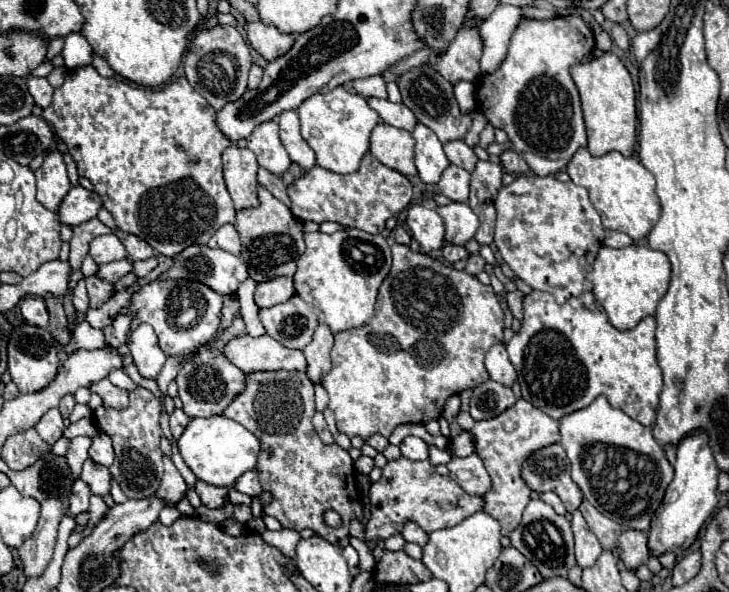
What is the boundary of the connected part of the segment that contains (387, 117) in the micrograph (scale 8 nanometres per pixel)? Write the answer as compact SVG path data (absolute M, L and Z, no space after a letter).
M369 98L367 102L381 116L381 120L385 124L395 126L395 128L403 128L409 132L415 128L417 118L413 116L413 112L405 104L393 104L393 102L381 100L381 98Z

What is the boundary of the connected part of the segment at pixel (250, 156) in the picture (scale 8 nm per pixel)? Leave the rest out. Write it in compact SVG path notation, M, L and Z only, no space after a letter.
M229 146L223 152L223 176L235 210L257 206L257 158L249 148Z

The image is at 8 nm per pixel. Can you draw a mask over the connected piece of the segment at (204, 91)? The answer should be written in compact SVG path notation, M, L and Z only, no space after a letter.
M215 26L211 30L201 30L197 34L193 48L185 56L185 76L189 84L215 110L221 110L227 102L233 102L247 90L247 74L251 64L251 50L243 34L239 34L233 26Z

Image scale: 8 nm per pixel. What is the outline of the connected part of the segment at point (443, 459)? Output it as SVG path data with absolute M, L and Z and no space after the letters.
M429 444L429 462L431 464L447 464L451 460L451 454L447 452L447 450L439 450L437 446L433 446L433 444Z

